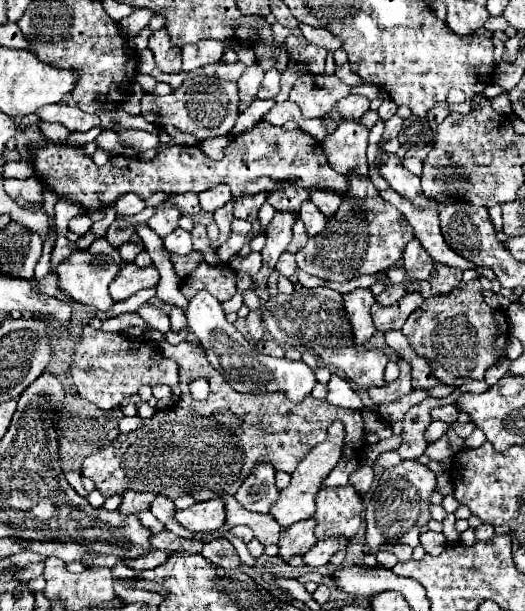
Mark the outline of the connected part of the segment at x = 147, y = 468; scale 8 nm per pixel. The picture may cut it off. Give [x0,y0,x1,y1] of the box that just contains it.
[81,340,367,501]

